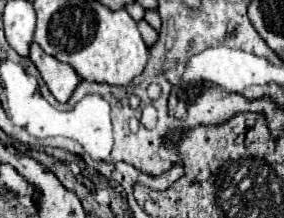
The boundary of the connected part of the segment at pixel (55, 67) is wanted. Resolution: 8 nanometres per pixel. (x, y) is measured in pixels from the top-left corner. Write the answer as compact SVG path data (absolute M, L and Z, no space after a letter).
M31 43L29 59L35 63L37 71L41 73L41 77L47 83L53 97L57 101L65 103L71 97L71 93L75 91L77 83L81 81L79 75L73 71L73 67L57 61L55 57L51 57L47 53L43 53L43 49L39 49L39 45L35 45L35 43Z

